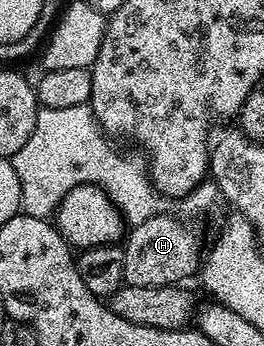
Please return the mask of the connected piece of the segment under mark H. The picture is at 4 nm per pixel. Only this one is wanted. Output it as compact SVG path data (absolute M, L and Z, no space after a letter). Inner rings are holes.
M169 212L157 213L152 219L133 226L125 234L122 250L124 251L124 282L136 287L149 285L176 285L185 282L185 277L190 277L199 272L200 249L198 253L198 237L182 221L169 217Z

